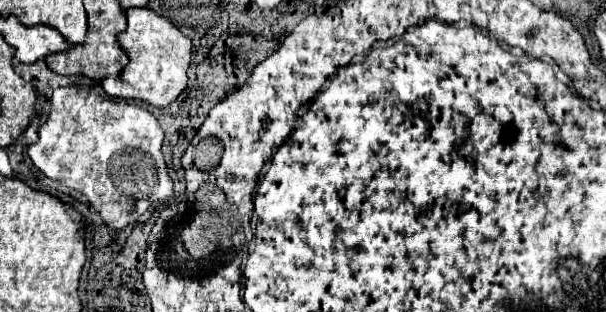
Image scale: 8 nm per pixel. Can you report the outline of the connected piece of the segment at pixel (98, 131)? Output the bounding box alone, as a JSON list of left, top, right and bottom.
[29,86,173,228]

